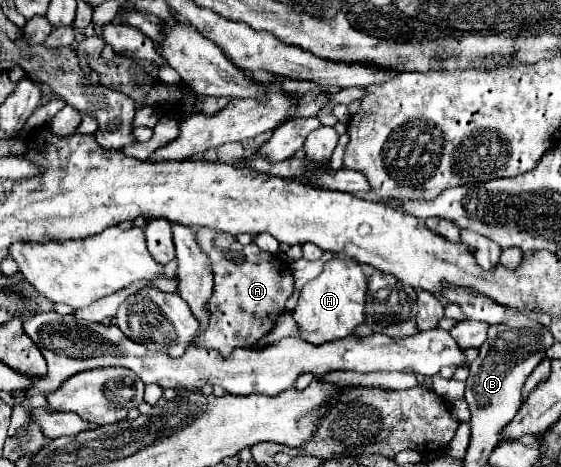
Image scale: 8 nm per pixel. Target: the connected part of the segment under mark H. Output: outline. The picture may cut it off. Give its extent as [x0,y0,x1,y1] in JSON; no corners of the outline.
[294,259,366,345]

